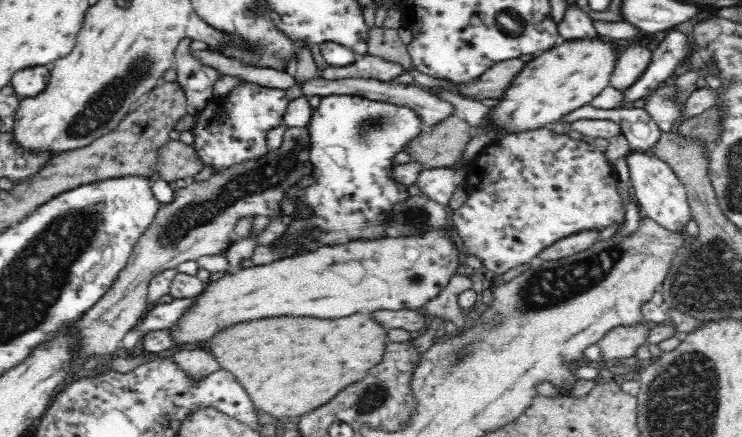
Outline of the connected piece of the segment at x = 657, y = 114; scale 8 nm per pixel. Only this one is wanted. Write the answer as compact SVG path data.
M671 80L661 84L650 94L646 94L645 107L646 111L654 119L659 129L669 132L675 125L676 121L681 119L683 110L674 103L674 93L677 92Z

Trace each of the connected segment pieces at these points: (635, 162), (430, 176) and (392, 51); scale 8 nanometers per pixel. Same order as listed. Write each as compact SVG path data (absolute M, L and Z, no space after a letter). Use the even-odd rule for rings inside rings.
M630 152L627 155L627 165L630 172L631 195L642 215L649 217L668 231L684 232L693 217L687 199L687 190L672 167L651 152L642 152L642 154Z
M427 168L420 170L416 185L421 188L424 196L441 205L448 205L456 186L464 186L466 168Z
M368 27L367 54L398 63L405 70L415 70L407 45L402 42L398 31L386 27Z

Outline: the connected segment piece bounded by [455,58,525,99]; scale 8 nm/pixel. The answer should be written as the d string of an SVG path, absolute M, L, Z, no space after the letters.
M518 58L496 63L488 68L480 78L472 82L455 84L461 93L477 96L477 98L500 98L508 90L508 86L514 82L516 74L524 68L524 62Z

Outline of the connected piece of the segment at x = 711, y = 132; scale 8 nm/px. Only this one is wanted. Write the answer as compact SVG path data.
M714 106L704 110L704 112L684 120L677 127L680 136L686 138L697 138L702 142L718 140L720 136L720 114L719 106Z

